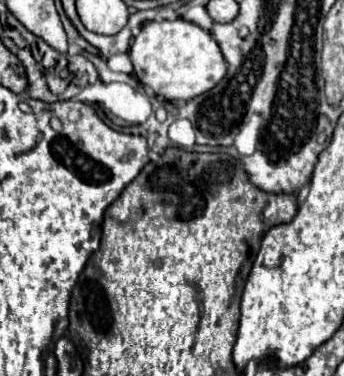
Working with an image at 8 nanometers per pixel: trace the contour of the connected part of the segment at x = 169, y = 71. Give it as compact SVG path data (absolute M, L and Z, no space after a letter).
M181 18L147 22L133 40L129 54L137 80L165 100L193 100L203 94L205 88L213 88L223 80L227 72L227 62L217 40L197 24Z

